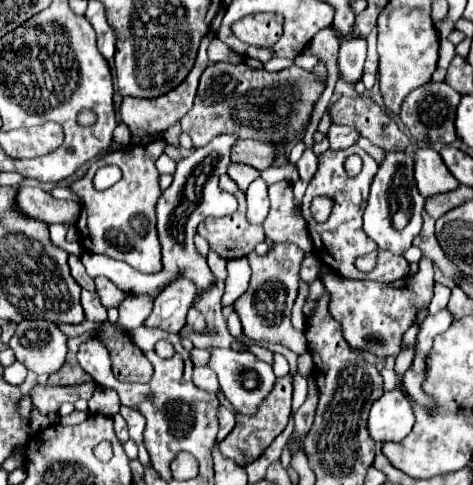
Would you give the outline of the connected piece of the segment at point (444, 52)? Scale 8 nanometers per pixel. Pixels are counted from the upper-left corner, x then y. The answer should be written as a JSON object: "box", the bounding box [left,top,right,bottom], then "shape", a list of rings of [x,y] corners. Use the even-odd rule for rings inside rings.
{"box":[441,40,455,68],"shape":[[[441,40],[441,66],[447,68],[453,56],[455,56],[455,44],[451,44],[449,40]]]}

